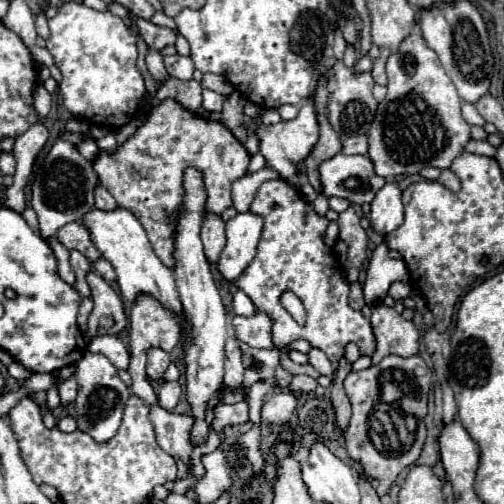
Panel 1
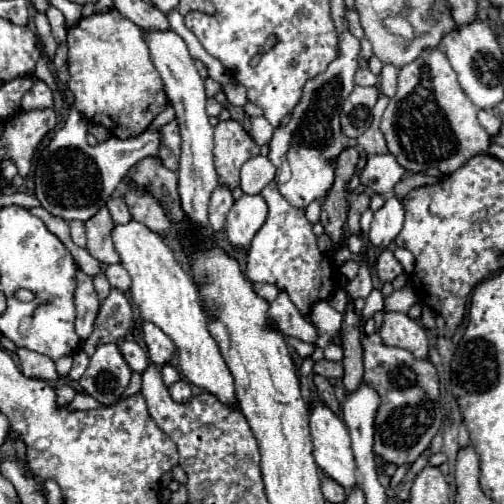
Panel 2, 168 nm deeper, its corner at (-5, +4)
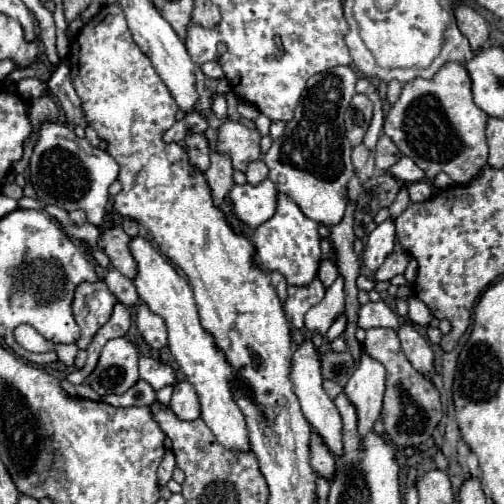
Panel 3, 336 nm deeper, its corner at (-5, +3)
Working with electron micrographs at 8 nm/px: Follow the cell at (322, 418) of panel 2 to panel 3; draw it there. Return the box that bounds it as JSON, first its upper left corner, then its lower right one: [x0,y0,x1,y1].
[291,342,343,456]

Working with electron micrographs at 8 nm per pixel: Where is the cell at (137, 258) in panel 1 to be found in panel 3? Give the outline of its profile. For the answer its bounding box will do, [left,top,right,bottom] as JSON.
[129,236,249,450]

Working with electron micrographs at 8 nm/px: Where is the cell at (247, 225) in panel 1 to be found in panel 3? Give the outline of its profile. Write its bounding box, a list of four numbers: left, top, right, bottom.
[229,180,277,230]

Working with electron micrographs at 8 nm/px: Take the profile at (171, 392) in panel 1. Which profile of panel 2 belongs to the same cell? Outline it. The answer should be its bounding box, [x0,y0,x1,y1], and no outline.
[169,381,193,403]

